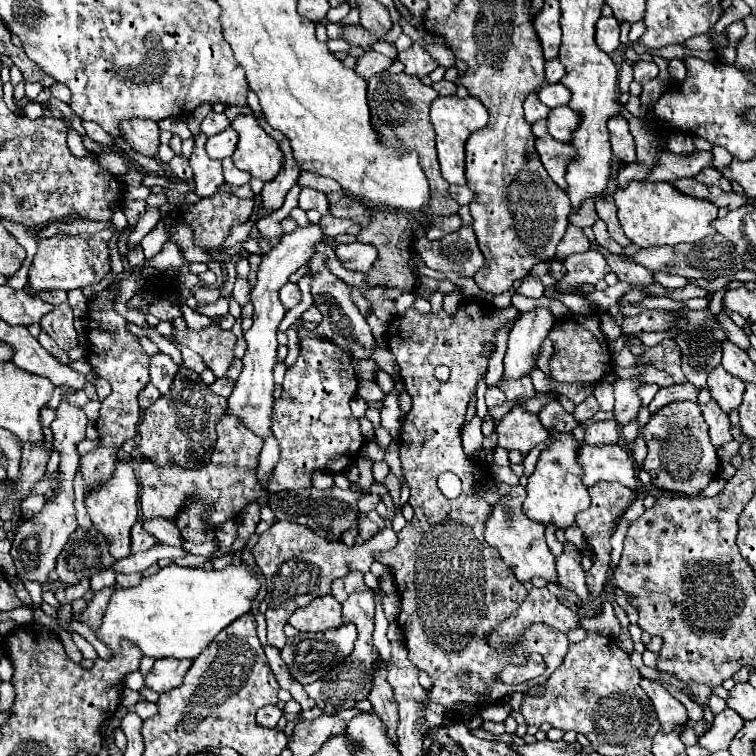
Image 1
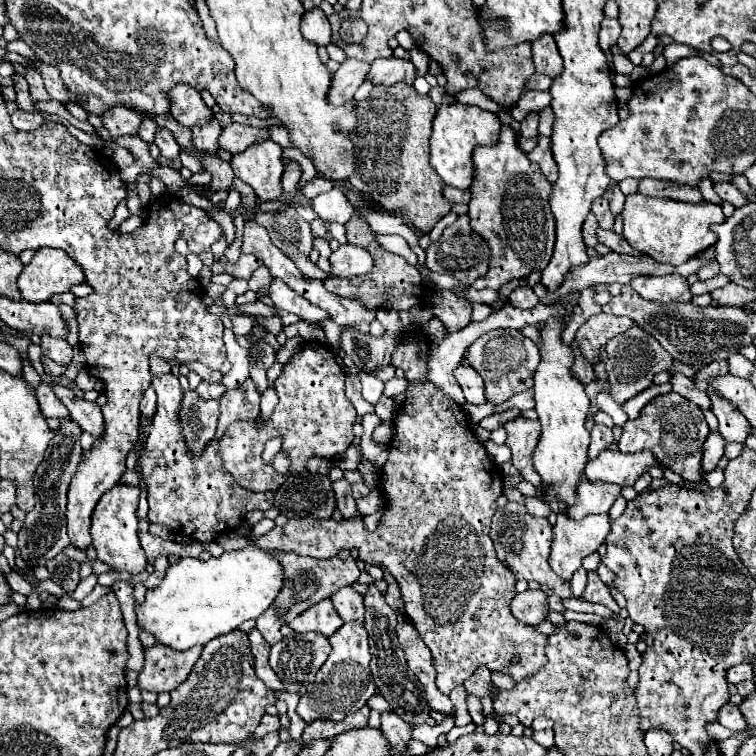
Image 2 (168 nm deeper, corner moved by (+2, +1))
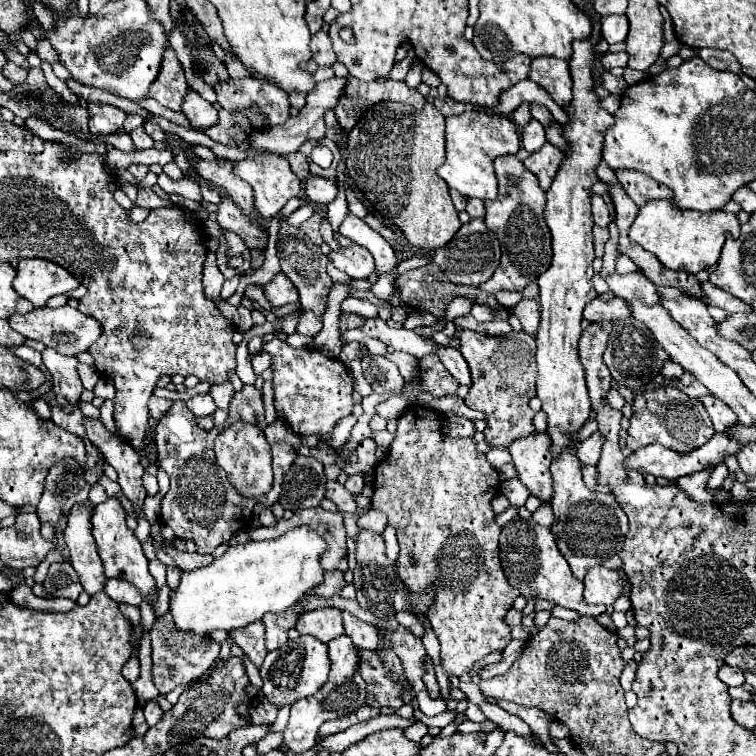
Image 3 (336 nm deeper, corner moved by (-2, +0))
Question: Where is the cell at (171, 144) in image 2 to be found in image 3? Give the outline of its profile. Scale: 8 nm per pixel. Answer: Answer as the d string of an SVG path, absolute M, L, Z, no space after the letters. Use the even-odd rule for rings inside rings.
M144 122L144 132L148 134L148 136L152 136L156 142L166 142L168 138L166 138L166 134L164 134L164 130L158 126L158 124L154 124L154 122Z

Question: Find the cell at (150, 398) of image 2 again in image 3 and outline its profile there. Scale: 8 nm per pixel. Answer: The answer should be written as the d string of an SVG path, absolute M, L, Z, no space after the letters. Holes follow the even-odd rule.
M152 396L152 398L150 398L150 404L148 404L148 410L150 410L150 416L152 416L154 420L160 420L160 418L168 412L170 406L172 406L170 400L164 400L164 398L156 398L156 396Z

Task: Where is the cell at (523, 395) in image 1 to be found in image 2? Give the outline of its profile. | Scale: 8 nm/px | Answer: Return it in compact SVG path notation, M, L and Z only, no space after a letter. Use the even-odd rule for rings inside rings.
M494 329L494 331L480 335L466 349L466 357L470 359L470 365L484 379L488 401L498 405L498 403L504 403L514 393L526 391L534 385L534 371L536 371L538 361L540 361L540 349L528 337L524 337L520 331Z

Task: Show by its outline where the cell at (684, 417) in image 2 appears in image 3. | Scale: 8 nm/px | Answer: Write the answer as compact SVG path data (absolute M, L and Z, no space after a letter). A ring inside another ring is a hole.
M662 386L658 390L648 390L634 396L632 418L626 438L626 446L630 450L642 448L642 442L658 442L684 454L688 450L700 448L712 436L714 436L712 422L706 414L704 404L698 398L690 398L674 386Z

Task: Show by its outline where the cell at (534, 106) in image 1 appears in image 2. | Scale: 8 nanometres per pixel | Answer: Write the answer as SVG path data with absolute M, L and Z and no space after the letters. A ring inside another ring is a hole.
M528 113L520 121L520 135L522 137L536 137L538 135L538 113Z

